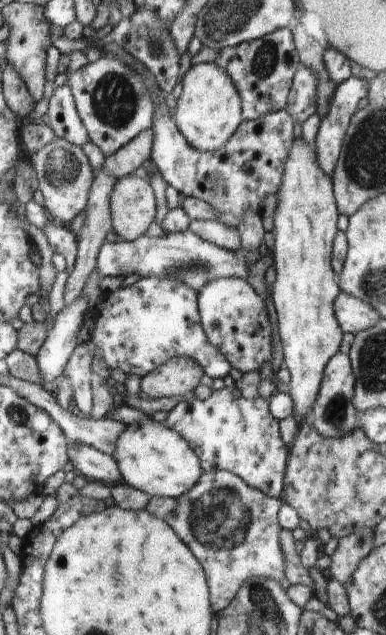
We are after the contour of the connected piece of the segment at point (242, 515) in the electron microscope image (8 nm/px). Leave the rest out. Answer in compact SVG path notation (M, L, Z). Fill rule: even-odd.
M214 470L204 472L200 481L190 491L177 497L177 504L174 511L163 520L174 530L174 533L190 548L192 555L196 557L206 574L206 581L209 585L212 605L216 605L216 613L220 613L228 607L228 604L239 593L239 589L252 576L262 576L268 579L282 581L285 578L285 559L279 542L279 533L282 529L278 521L278 512L284 502L278 498L271 498L259 489L249 486L243 478L226 470ZM232 481L236 481L230 491L226 493L224 507L226 517L218 531L208 537L208 541L214 541L214 545L226 547L226 549L212 549L200 545L192 533L188 533L188 521L192 503L198 499L198 495L212 491L216 487L226 487Z

